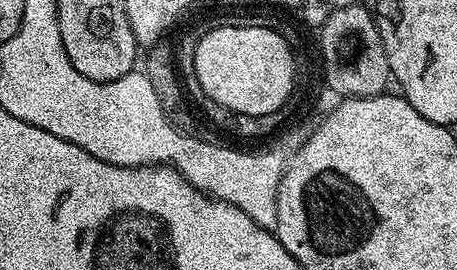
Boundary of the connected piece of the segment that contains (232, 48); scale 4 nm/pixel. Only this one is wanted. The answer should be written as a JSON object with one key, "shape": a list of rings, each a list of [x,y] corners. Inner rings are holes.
{"shape":[[[265,24],[216,28],[199,42],[195,54],[196,76],[203,92],[225,108],[260,117],[283,109],[294,88],[296,54],[289,44]]]}

